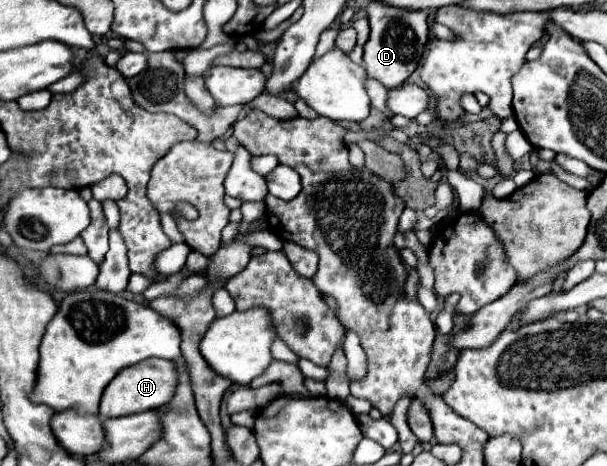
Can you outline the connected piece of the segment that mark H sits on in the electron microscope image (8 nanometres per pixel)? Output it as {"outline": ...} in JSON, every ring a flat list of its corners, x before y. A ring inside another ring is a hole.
{"outline":[[167,359,141,361,133,367,127,367,125,371,121,371,121,375,117,375,117,379,113,379,107,385,107,389,101,397,99,413,103,417,125,417,125,415,133,415,133,413,163,407,165,403,169,403,173,399,173,393,175,393,177,385,179,385,177,363,167,361]]}

